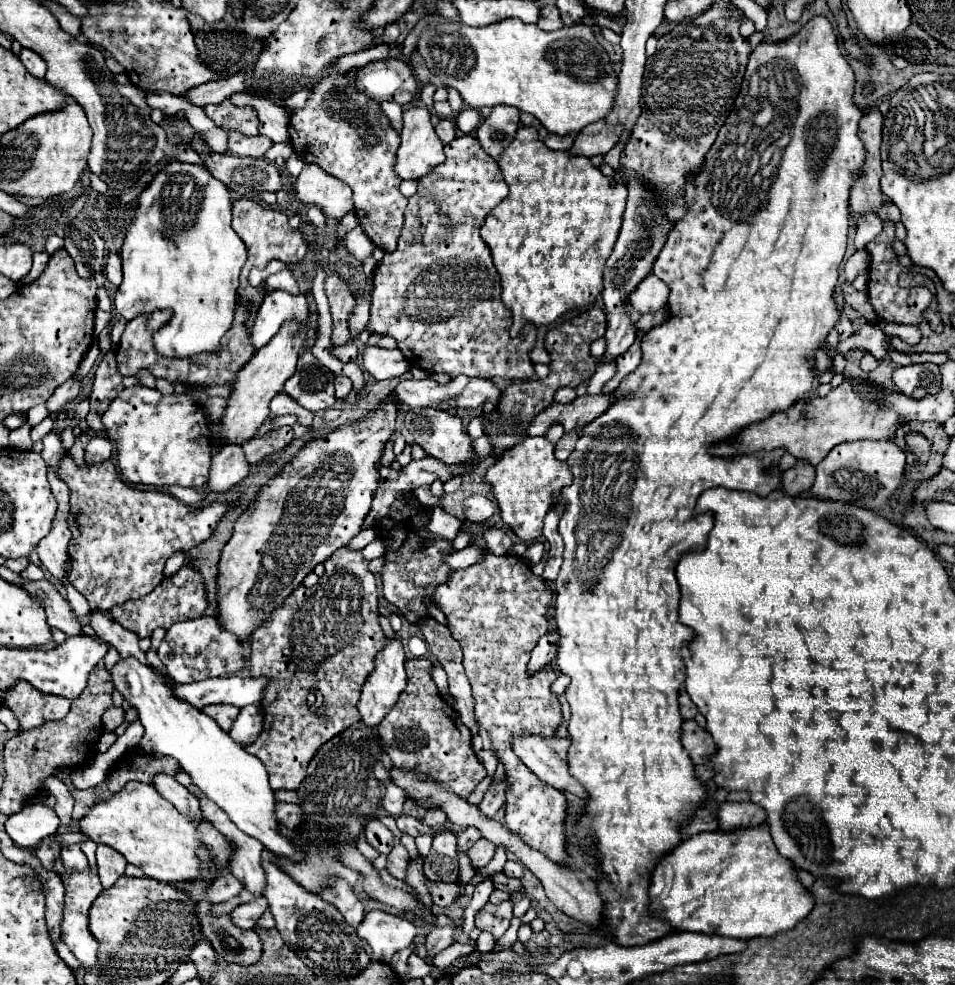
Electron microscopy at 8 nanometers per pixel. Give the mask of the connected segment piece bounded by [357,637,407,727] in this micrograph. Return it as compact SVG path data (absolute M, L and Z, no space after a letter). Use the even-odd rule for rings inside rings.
M393 637L393 639L387 639L385 647L377 653L375 657L375 669L373 673L365 679L365 685L361 689L361 699L357 703L357 709L361 713L361 719L365 725L369 727L377 727L379 721L385 717L385 713L395 705L397 697L401 695L401 691L405 689L405 669L403 669L403 663L405 663L405 649L403 649L403 641L401 637Z

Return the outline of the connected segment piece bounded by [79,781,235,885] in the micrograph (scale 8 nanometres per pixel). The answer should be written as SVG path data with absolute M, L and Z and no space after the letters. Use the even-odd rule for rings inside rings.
M129 781L129 785L115 793L109 801L101 801L91 807L79 821L79 827L91 841L113 847L127 859L127 863L141 867L147 877L173 885L197 881L203 871L201 859L197 857L199 847L205 847L211 853L211 867L207 867L207 871L213 875L221 875L227 869L235 851L235 845L225 839L211 821L205 817L199 821L185 817L169 801L165 801L153 785L141 781Z

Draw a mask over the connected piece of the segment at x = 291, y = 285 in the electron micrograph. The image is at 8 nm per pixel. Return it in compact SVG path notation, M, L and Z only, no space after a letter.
M279 271L279 273L275 273L275 275L269 275L269 277L265 279L265 283L267 283L269 291L281 289L281 291L287 291L287 293L293 293L293 295L299 293L297 281L295 281L295 277L293 277L291 271Z

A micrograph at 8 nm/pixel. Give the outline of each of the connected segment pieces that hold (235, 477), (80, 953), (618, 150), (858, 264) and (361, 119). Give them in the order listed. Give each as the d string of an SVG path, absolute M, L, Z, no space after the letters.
M225 445L221 453L211 461L211 473L209 473L209 489L213 493L227 493L231 487L235 487L239 481L243 481L249 475L249 463L243 455L243 449L237 445Z
M59 859L55 863L55 871L61 875L63 885L65 885L65 911L63 911L63 923L61 923L61 941L71 949L71 953L81 961L81 965L85 969L91 969L99 963L99 957L97 957L99 943L89 931L89 909L91 909L93 901L99 897L99 893L103 891L103 887L99 883L97 871L91 867L87 867L85 871L73 871L71 875L67 875L67 871Z
M623 144L615 145L607 154L604 155L603 161L614 169L618 168L620 165L620 156L624 150L624 147L625 146Z
M861 249L861 251L855 251L849 261L845 263L845 281L847 283L855 283L857 275L867 271L867 265L869 265L869 251L867 249Z
M353 71L345 75L331 73L323 81L309 83L313 91L307 105L291 113L291 143L303 161L321 165L327 173L353 189L361 229L383 253L393 253L407 207L407 197L399 191L403 179L395 173L399 135L381 113L379 103L365 97L365 93L357 93L357 89L349 89L349 81L353 81Z

